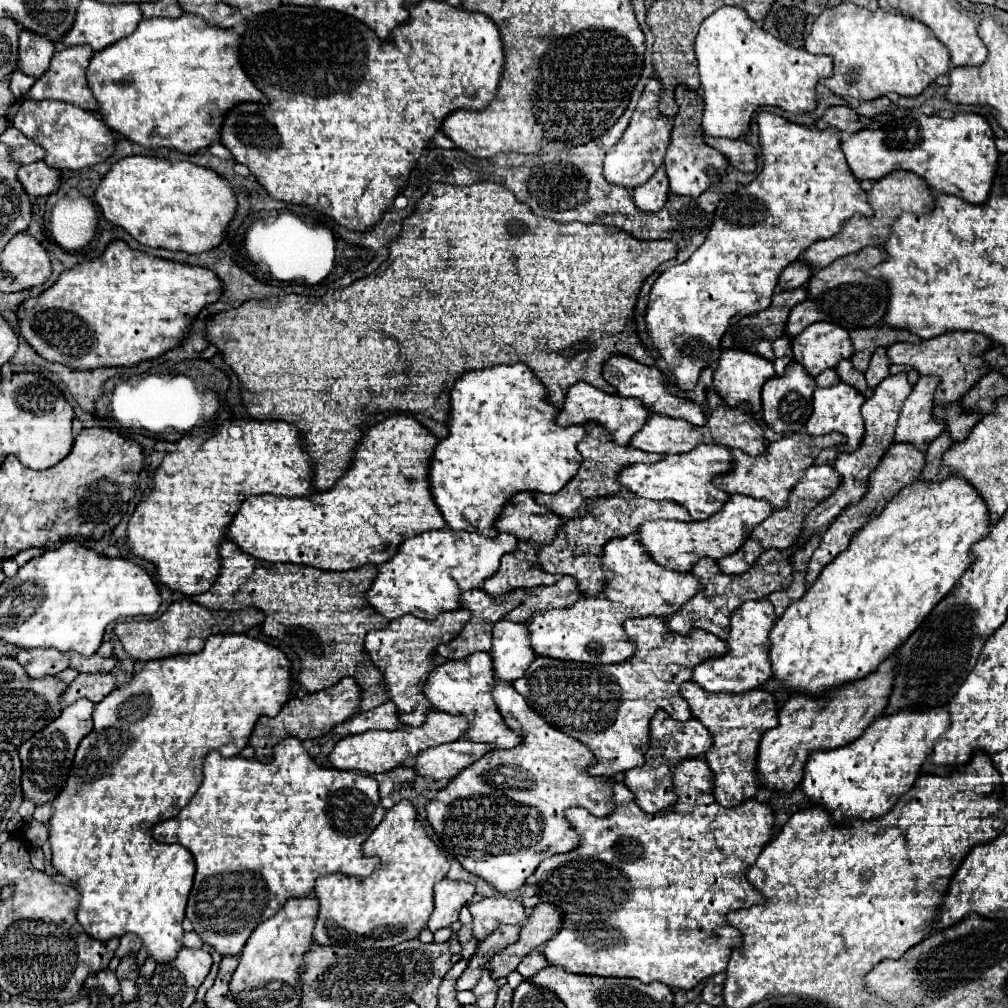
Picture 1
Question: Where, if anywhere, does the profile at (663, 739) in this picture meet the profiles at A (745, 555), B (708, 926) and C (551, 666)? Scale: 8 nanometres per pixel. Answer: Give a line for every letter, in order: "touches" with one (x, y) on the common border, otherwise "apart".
A: apart
B: touches (673, 788)
C: touches (645, 752)

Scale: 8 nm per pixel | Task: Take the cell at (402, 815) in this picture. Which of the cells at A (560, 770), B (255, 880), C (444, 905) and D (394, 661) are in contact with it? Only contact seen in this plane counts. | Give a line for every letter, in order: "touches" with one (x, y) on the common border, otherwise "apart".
A: touches (444, 851)
B: touches (363, 853)
C: touches (433, 900)
D: apart

